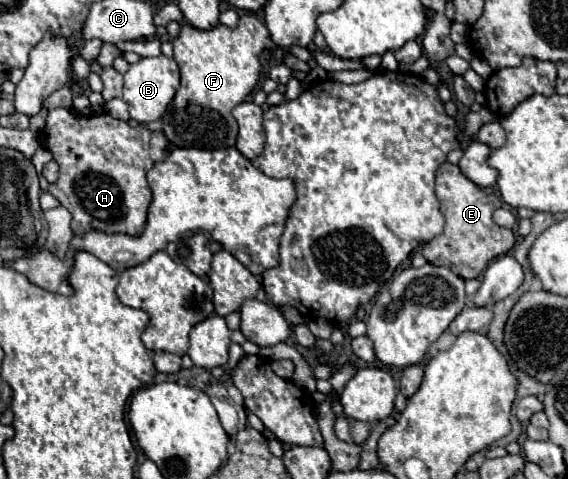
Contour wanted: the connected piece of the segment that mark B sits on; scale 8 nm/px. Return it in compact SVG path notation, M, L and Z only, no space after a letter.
M146 57L140 59L138 63L130 65L130 69L124 75L124 101L130 107L130 115L132 119L136 119L138 123L148 123L148 121L156 121L164 115L168 103L174 99L174 93L180 85L180 71L178 71L178 63L172 57Z

